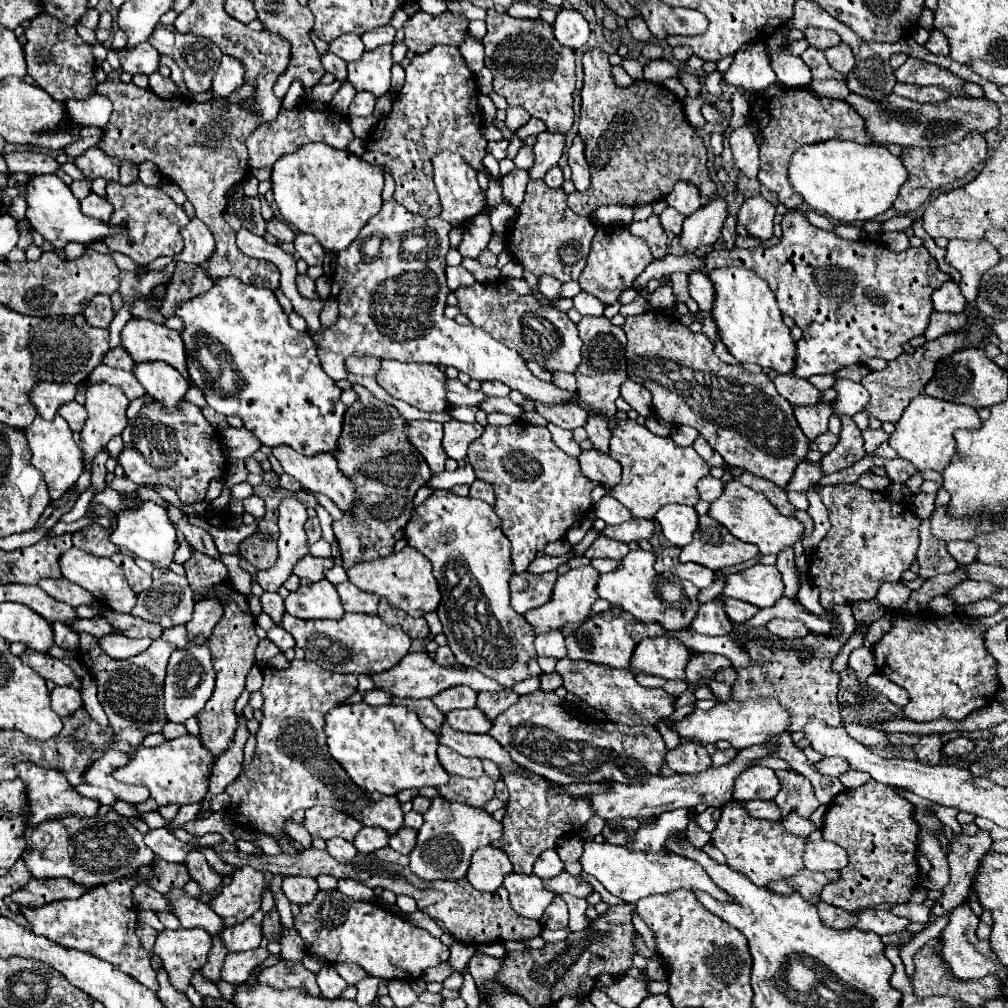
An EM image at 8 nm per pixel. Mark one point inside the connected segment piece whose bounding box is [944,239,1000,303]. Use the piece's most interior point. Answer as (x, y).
(971, 259)

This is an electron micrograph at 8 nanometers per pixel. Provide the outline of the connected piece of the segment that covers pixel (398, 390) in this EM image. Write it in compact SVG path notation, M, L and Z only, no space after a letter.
M382 361L382 367L376 375L378 385L392 395L394 399L406 401L408 405L422 409L422 411L446 411L448 409L448 399L446 399L446 373L440 371L432 363L400 363L400 361Z

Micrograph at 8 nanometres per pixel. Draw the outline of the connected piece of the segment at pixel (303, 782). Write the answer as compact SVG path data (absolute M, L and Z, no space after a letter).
M292 659L290 667L286 667L286 669L266 667L262 673L264 673L264 685L262 685L262 695L264 695L262 713L264 713L264 717L256 731L254 759L248 765L244 765L242 775L236 777L234 783L230 783L226 787L226 793L230 795L230 805L226 807L226 811L230 815L234 815L234 821L272 837L282 847L282 853L286 853L286 855L296 855L298 851L292 847L290 837L284 829L284 823L292 817L294 811L298 811L298 809L306 811L316 805L326 805L326 807L344 811L346 815L354 817L356 821L360 821L366 827L382 827L388 835L394 835L404 825L400 801L396 797L388 797L388 795L380 795L380 793L366 793L364 789L360 791L360 787L356 787L356 783L352 783L348 773L342 771L340 763L332 759L332 755L328 753L328 745L326 745L324 717L332 707L342 705L352 693L356 693L356 687L358 687L356 675L330 673L310 659Z

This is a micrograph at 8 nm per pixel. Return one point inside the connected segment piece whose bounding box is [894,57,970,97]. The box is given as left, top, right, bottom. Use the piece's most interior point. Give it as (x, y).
(916, 72)

